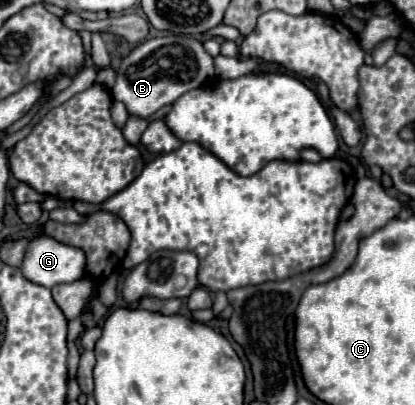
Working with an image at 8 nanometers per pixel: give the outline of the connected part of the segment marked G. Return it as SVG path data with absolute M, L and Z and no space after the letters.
M51 236L31 238L21 264L23 276L45 288L79 280L85 268L87 258L81 248L63 244Z

